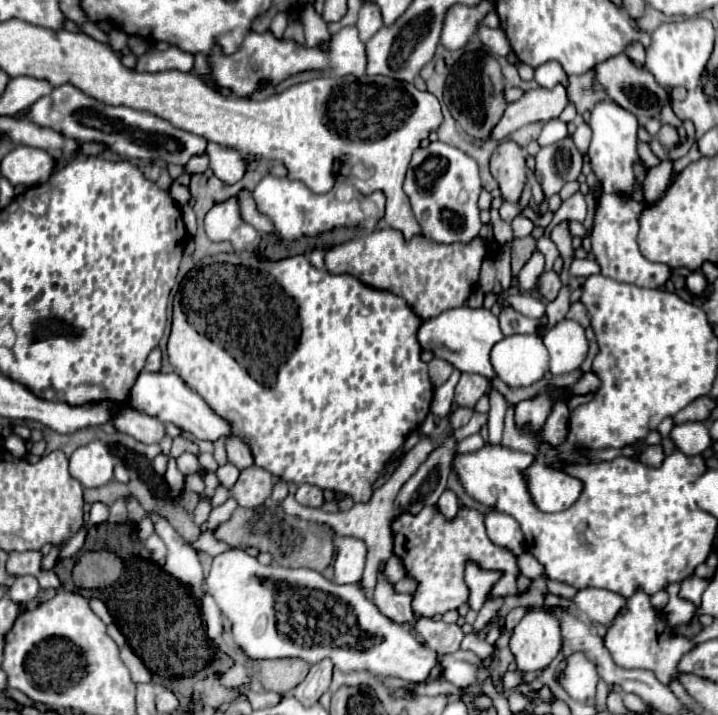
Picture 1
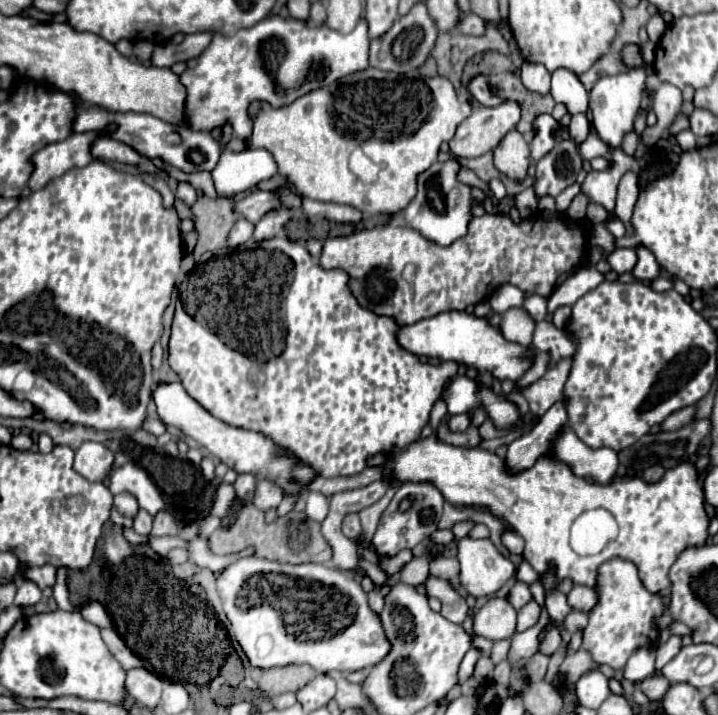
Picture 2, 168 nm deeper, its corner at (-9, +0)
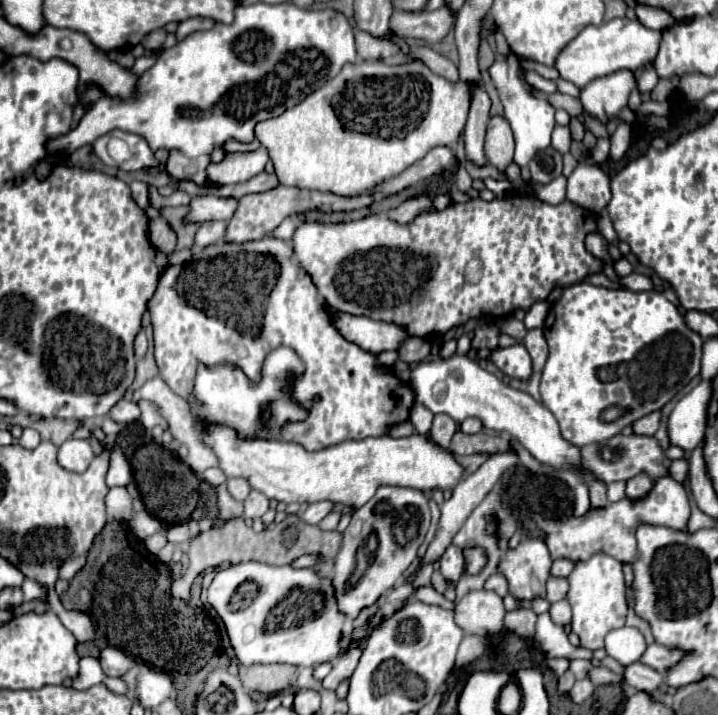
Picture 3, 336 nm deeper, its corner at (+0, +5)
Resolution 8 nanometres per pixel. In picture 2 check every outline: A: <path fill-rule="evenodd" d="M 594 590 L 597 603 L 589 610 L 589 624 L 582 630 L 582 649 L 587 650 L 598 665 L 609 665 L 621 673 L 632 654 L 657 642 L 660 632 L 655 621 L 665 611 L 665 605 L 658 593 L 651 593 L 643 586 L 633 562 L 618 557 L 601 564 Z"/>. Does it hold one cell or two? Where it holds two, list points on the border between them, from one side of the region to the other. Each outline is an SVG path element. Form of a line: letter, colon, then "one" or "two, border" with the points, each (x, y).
A: one

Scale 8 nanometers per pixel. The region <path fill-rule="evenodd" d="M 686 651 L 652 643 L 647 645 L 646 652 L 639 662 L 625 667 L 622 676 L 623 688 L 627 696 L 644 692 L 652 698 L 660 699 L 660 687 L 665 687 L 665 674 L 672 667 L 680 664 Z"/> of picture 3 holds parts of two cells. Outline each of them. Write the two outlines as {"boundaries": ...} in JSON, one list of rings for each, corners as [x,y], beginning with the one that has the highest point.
{"boundaries":[[[[652,643],[647,645],[646,652],[639,659],[639,662],[645,663],[659,673],[667,674],[672,667],[680,664],[681,658],[686,656],[686,651],[680,648],[670,648]]],[[[637,662],[625,667],[622,682],[627,696],[644,692],[652,698],[660,699],[660,687],[665,687],[665,674],[655,671],[645,663]]]]}

